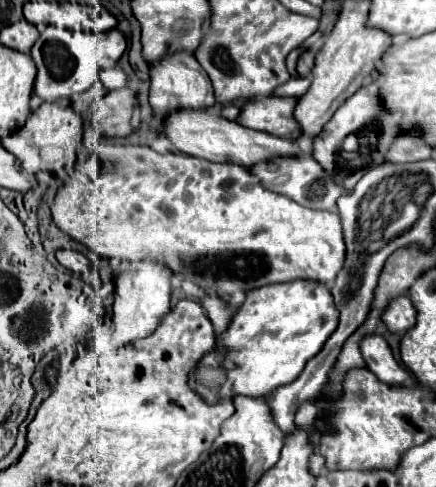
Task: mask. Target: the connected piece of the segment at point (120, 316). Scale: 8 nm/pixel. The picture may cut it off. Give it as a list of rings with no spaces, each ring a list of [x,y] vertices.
[[[123,262],[121,272],[115,276],[115,302],[113,302],[113,346],[129,346],[155,332],[161,318],[171,310],[171,270],[153,262]]]

